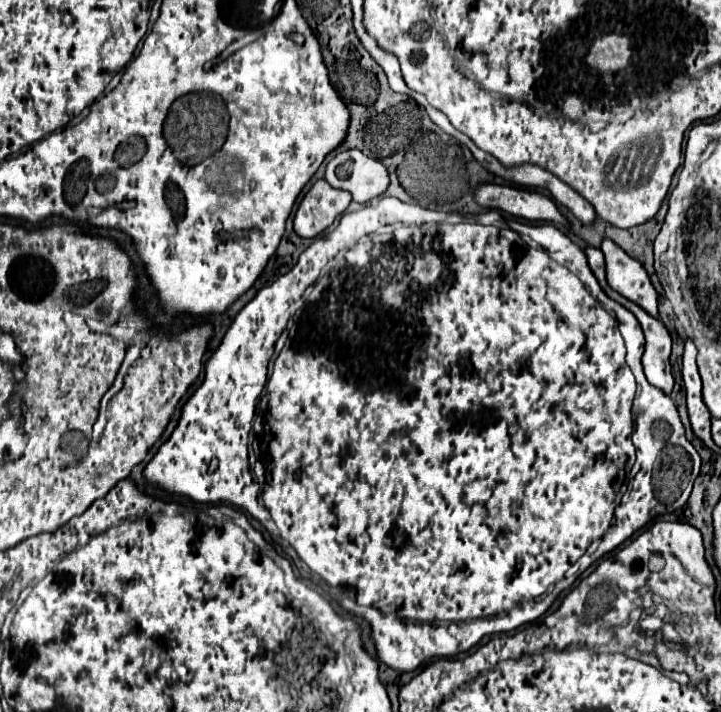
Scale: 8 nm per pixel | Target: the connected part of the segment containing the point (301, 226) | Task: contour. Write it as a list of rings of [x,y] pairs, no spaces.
[[[319,179],[303,197],[295,213],[295,233],[303,239],[313,239],[325,231],[351,203],[347,191],[337,191]]]

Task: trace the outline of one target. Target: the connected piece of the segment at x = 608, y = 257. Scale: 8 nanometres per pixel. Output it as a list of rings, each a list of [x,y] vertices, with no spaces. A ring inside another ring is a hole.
[[[611,239],[603,241],[601,251],[605,255],[605,273],[611,289],[621,293],[623,297],[629,297],[633,303],[643,307],[649,315],[657,317],[657,293],[643,265],[631,259]]]

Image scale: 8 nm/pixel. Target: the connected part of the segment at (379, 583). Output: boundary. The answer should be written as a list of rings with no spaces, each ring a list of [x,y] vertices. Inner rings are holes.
[[[383,197],[383,198],[381,198],[381,199],[380,199],[380,200],[379,200],[379,202],[378,202],[378,203],[377,203],[377,201],[375,201],[375,203],[373,203],[373,207],[371,207],[371,205],[365,205],[365,209],[359,209],[359,211],[357,211],[357,213],[349,213],[349,214],[348,214],[348,215],[346,215],[346,214],[345,214],[345,215],[343,215],[343,217],[342,217],[342,218],[341,218],[341,220],[340,220],[340,223],[339,223],[339,226],[337,226],[337,227],[336,227],[336,228],[335,228],[335,229],[334,229],[334,230],[333,230],[333,231],[331,231],[331,233],[327,233],[327,235],[323,235],[323,237],[319,237],[319,239],[315,239],[315,243],[313,243],[313,245],[309,245],[309,247],[307,247],[307,249],[305,249],[305,251],[303,251],[303,253],[301,253],[301,257],[299,257],[299,261],[297,261],[297,265],[295,265],[295,267],[293,267],[293,269],[291,269],[291,271],[289,271],[289,273],[285,273],[285,275],[281,275],[281,277],[279,277],[279,279],[277,279],[277,281],[275,281],[275,283],[271,283],[271,285],[267,285],[267,287],[263,287],[263,289],[261,289],[261,291],[259,291],[259,293],[257,293],[257,295],[255,295],[255,299],[253,299],[253,301],[249,301],[249,303],[247,303],[247,305],[245,305],[245,307],[243,307],[243,309],[241,309],[241,311],[239,311],[239,315],[237,315],[237,317],[235,317],[235,321],[233,321],[233,325],[231,325],[231,327],[229,327],[229,331],[227,331],[227,333],[225,333],[225,337],[223,337],[223,341],[221,341],[221,345],[219,345],[219,349],[217,349],[217,351],[215,351],[215,353],[213,353],[213,357],[211,357],[211,359],[209,359],[209,361],[207,361],[207,365],[205,365],[205,377],[203,377],[203,383],[201,383],[201,385],[199,385],[199,389],[197,389],[197,391],[195,391],[195,393],[193,393],[193,397],[191,397],[191,399],[189,399],[189,401],[187,401],[187,403],[185,403],[185,407],[183,407],[183,413],[181,413],[181,419],[179,419],[179,423],[177,423],[177,427],[175,427],[175,431],[173,431],[173,433],[171,433],[171,437],[169,437],[169,439],[167,439],[167,441],[165,441],[165,443],[163,443],[163,445],[161,445],[161,447],[159,447],[159,451],[157,451],[157,455],[155,455],[155,457],[153,457],[153,461],[151,461],[151,463],[149,463],[149,465],[147,465],[147,467],[145,467],[145,473],[143,473],[143,475],[145,475],[145,479],[147,479],[147,481],[151,481],[151,483],[153,483],[153,485],[157,485],[157,487],[163,487],[163,489],[167,489],[167,491],[173,491],[173,493],[181,493],[181,495],[187,495],[187,497],[189,497],[189,499],[193,499],[193,501],[199,501],[199,503],[223,503],[223,501],[227,501],[227,503],[233,503],[233,505],[237,505],[237,507],[241,507],[241,509],[243,509],[243,511],[247,511],[247,513],[249,513],[249,515],[251,515],[251,517],[253,517],[253,519],[257,519],[257,521],[259,521],[259,523],[261,523],[261,525],[265,525],[265,527],[267,527],[267,529],[269,529],[269,511],[271,511],[271,515],[273,515],[273,521],[275,521],[275,523],[277,523],[277,527],[279,527],[279,531],[281,531],[281,537],[283,537],[283,539],[285,539],[285,541],[289,541],[289,543],[291,543],[291,547],[292,547],[292,557],[286,557],[286,556],[284,556],[284,555],[281,555],[281,557],[283,557],[283,559],[287,559],[287,561],[289,561],[289,565],[291,565],[291,571],[293,571],[293,575],[295,575],[295,579],[299,579],[299,581],[301,581],[301,583],[303,583],[303,585],[305,585],[305,587],[309,587],[309,589],[311,589],[311,591],[315,591],[315,593],[317,593],[317,595],[321,595],[321,597],[325,597],[325,599],[330,599],[330,592],[332,592],[332,591],[347,591],[347,593],[349,593],[349,597],[351,597],[351,599],[353,599],[353,601],[355,601],[355,603],[357,603],[357,605],[361,605],[361,607],[371,607],[371,609],[375,609],[375,611],[377,611],[377,613],[357,613],[357,615],[361,615],[361,617],[363,617],[363,619],[367,619],[367,621],[369,621],[369,625],[371,625],[371,639],[373,639],[373,643],[375,643],[375,647],[377,647],[377,657],[379,657],[379,659],[381,659],[381,661],[383,661],[383,663],[387,663],[387,665],[389,665],[389,667],[391,667],[391,669],[397,669],[397,671],[413,671],[413,669],[417,669],[417,667],[419,667],[419,665],[421,665],[421,663],[423,663],[423,661],[427,661],[427,659],[429,659],[429,657],[455,657],[455,655],[457,655],[457,653],[463,653],[463,651],[469,651],[469,649],[471,649],[471,647],[473,647],[473,645],[477,645],[477,643],[479,643],[479,641],[481,641],[481,639],[483,639],[483,637],[485,637],[485,635],[493,635],[493,633],[507,633],[507,631],[513,631],[513,629],[517,629],[517,627],[521,627],[521,625],[525,625],[525,623],[531,623],[531,621],[535,621],[535,619],[539,619],[539,617],[542,617],[542,616],[543,616],[543,615],[544,615],[544,614],[545,614],[545,613],[546,613],[546,612],[547,612],[547,610],[548,610],[548,609],[549,609],[549,608],[550,608],[550,606],[551,606],[551,605],[552,605],[552,603],[553,603],[553,602],[554,602],[554,601],[555,601],[555,599],[556,599],[556,598],[557,598],[557,596],[558,596],[558,595],[559,595],[559,594],[560,594],[560,593],[561,593],[561,592],[563,592],[563,591],[564,591],[564,590],[566,590],[566,589],[569,589],[569,588],[570,588],[570,587],[571,587],[571,586],[572,586],[572,584],[573,584],[573,583],[574,583],[574,582],[575,582],[575,581],[576,581],[576,579],[577,579],[577,578],[578,578],[578,577],[579,577],[579,576],[580,576],[580,575],[581,575],[581,573],[582,573],[582,572],[583,572],[583,571],[584,571],[584,570],[585,570],[585,569],[587,569],[587,568],[588,568],[588,566],[589,566],[589,565],[586,565],[586,561],[585,561],[585,562],[584,562],[584,561],[581,561],[581,560],[580,560],[580,567],[579,567],[579,569],[578,569],[578,570],[577,570],[577,572],[576,572],[576,573],[572,573],[572,567],[571,567],[571,565],[573,565],[573,563],[575,563],[575,561],[577,561],[577,559],[579,559],[579,557],[581,557],[581,555],[583,555],[583,553],[585,553],[585,551],[587,551],[587,547],[589,547],[589,545],[591,545],[591,543],[593,543],[593,541],[597,541],[597,539],[599,539],[599,545],[597,545],[597,549],[595,549],[595,552],[594,552],[594,553],[593,553],[593,554],[592,554],[592,556],[591,556],[591,561],[590,561],[590,562],[591,562],[591,565],[592,565],[592,564],[593,564],[593,563],[594,563],[594,562],[596,562],[596,561],[597,561],[597,560],[598,560],[598,559],[601,559],[601,558],[602,558],[602,557],[604,557],[604,556],[605,556],[605,553],[609,553],[609,551],[613,551],[613,549],[615,549],[615,547],[619,547],[619,545],[621,545],[621,543],[623,543],[623,541],[625,541],[625,539],[629,539],[629,537],[631,537],[631,535],[633,535],[633,533],[635,533],[635,531],[637,531],[637,529],[641,529],[641,527],[643,527],[643,525],[645,525],[645,523],[649,523],[649,521],[651,521],[651,519],[655,519],[655,517],[657,517],[657,515],[663,515],[663,513],[673,513],[673,511],[677,511],[677,509],[681,509],[681,507],[683,507],[683,505],[685,505],[685,503],[687,503],[687,499],[689,499],[689,493],[691,493],[691,487],[693,487],[693,481],[695,481],[695,477],[697,477],[697,475],[699,475],[699,465],[701,465],[701,459],[699,459],[699,453],[697,453],[697,451],[695,451],[695,447],[693,447],[693,445],[691,445],[691,443],[689,443],[689,441],[687,441],[687,437],[685,437],[685,429],[683,429],[683,423],[681,423],[681,419],[679,419],[679,415],[677,415],[677,407],[675,407],[675,405],[673,405],[673,401],[671,401],[671,397],[669,397],[669,395],[663,395],[663,393],[661,393],[661,391],[657,391],[657,389],[655,389],[655,387],[651,387],[651,385],[649,385],[649,383],[647,383],[647,379],[645,379],[645,373],[643,373],[643,367],[641,367],[641,353],[643,353],[643,347],[641,347],[641,341],[643,341],[643,337],[641,337],[641,335],[643,335],[643,333],[641,333],[641,331],[637,331],[637,329],[633,329],[633,331],[625,331],[625,339],[629,339],[629,337],[631,337],[631,335],[633,335],[633,339],[637,339],[637,335],[639,335],[639,343],[635,343],[635,345],[639,345],[639,347],[635,347],[635,349],[633,349],[633,347],[629,347],[629,345],[627,345],[627,363],[629,363],[629,367],[631,367],[631,369],[629,369],[629,367],[627,367],[627,363],[625,363],[625,343],[623,343],[623,339],[621,339],[621,333],[619,333],[619,331],[617,331],[617,321],[615,321],[615,319],[613,319],[613,315],[611,315],[611,313],[612,313],[612,312],[613,312],[613,313],[615,313],[615,317],[633,317],[633,315],[631,315],[631,313],[629,313],[629,311],[627,311],[627,309],[625,309],[625,307],[623,307],[623,305],[619,305],[619,303],[617,303],[617,301],[613,301],[613,299],[611,299],[611,298],[610,298],[610,297],[608,297],[608,296],[607,296],[607,295],[606,295],[606,293],[605,293],[605,292],[604,292],[604,291],[603,291],[603,290],[602,290],[602,289],[601,289],[601,287],[600,287],[600,285],[599,285],[599,283],[598,283],[598,281],[597,281],[597,279],[596,279],[596,278],[595,278],[595,276],[594,276],[594,275],[593,275],[593,273],[592,273],[592,271],[591,271],[591,269],[590,269],[590,267],[589,267],[589,265],[588,265],[588,261],[587,261],[587,257],[586,257],[586,254],[585,254],[585,252],[584,252],[584,250],[582,250],[582,249],[581,249],[581,248],[580,248],[580,247],[577,247],[577,245],[575,245],[575,243],[573,243],[573,241],[571,241],[571,239],[569,239],[569,237],[567,237],[567,236],[566,236],[566,235],[565,235],[565,234],[564,234],[564,233],[561,233],[561,231],[560,231],[560,230],[559,230],[559,229],[557,229],[557,227],[555,227],[555,226],[554,226],[554,225],[527,225],[527,224],[525,224],[525,223],[520,223],[520,222],[519,222],[519,221],[515,221],[515,219],[510,219],[510,220],[508,220],[508,221],[507,221],[507,227],[505,227],[505,229],[499,229],[499,227],[495,227],[495,225],[482,225],[482,224],[480,224],[480,223],[475,223],[475,222],[473,222],[473,223],[469,223],[469,221],[466,221],[466,216],[464,216],[464,215],[461,215],[461,214],[460,214],[460,213],[455,213],[455,212],[449,212],[449,213],[447,213],[447,212],[443,212],[443,211],[431,211],[431,209],[423,209],[423,207],[419,207],[419,205],[409,205],[409,203],[401,203],[401,201],[399,201],[399,199],[396,199],[396,198],[394,198],[394,197]],[[523,235],[527,235],[527,237],[529,237],[529,239],[533,239],[533,241],[535,241],[535,243],[537,243],[537,245],[539,245],[539,247],[533,247],[533,243],[529,243],[529,241],[527,241],[527,239],[523,239]],[[309,285],[315,285],[315,287],[313,287],[313,291],[311,291],[311,295],[309,295],[309,297],[307,297],[307,299],[305,299],[305,303],[303,303],[303,307],[301,307],[301,311],[299,311],[299,313],[297,313],[297,315],[295,315],[295,317],[293,317],[293,319],[295,319],[295,323],[291,323],[291,327],[289,327],[289,341],[287,341],[287,343],[285,343],[285,347],[283,347],[283,351],[281,351],[281,353],[279,353],[279,357],[277,357],[277,359],[275,359],[275,363],[273,363],[273,373],[271,373],[271,377],[269,377],[269,381],[268,381],[268,365],[269,365],[269,359],[271,359],[271,355],[273,355],[273,347],[275,347],[275,341],[277,341],[277,339],[279,339],[279,335],[281,335],[281,333],[283,333],[283,331],[284,331],[284,330],[285,330],[285,328],[286,328],[286,325],[287,325],[287,321],[289,321],[289,317],[291,317],[291,316],[292,316],[292,314],[293,314],[293,313],[294,313],[294,306],[295,306],[295,301],[299,301],[299,299],[301,299],[301,295],[303,295],[303,293],[305,293],[305,289],[307,289],[307,287],[309,287]],[[253,417],[255,417],[255,419],[257,419],[257,421],[259,421],[259,423],[261,423],[261,429],[259,429],[259,427],[257,427],[257,423],[255,423],[255,429],[257,429],[257,431],[255,431],[255,433],[257,433],[257,463],[255,463],[255,471],[257,471],[257,477],[263,477],[263,499],[265,499],[265,505],[263,505],[263,499],[261,499],[261,485],[259,485],[259,483],[257,483],[257,479],[255,479],[255,475],[253,475],[253,473],[251,473],[251,469],[249,469],[249,461],[248,461],[248,457],[249,457],[249,451],[248,451],[248,445],[249,445],[249,441],[248,441],[248,439],[249,439],[249,436],[250,436],[250,431],[251,431],[251,421],[253,421]],[[633,445],[635,445],[635,449],[637,449],[637,461],[639,461],[639,467],[641,467],[641,469],[639,469],[639,473],[635,473],[635,475],[633,475],[633,477],[631,477],[631,479],[629,479],[629,467],[633,467],[633,459],[635,459],[635,451],[633,451]],[[551,583],[556,583],[556,585],[555,585],[555,587],[554,587],[554,590],[553,590],[553,591],[552,591],[552,593],[550,593],[550,594],[548,594],[548,595],[546,595],[546,596],[545,596],[545,597],[544,597],[544,598],[543,598],[543,599],[542,599],[542,600],[540,600],[540,601],[535,601],[535,597],[539,597],[539,595],[543,595],[543,593],[545,593],[545,589],[547,589],[547,587],[549,587],[549,585],[551,585]]]

